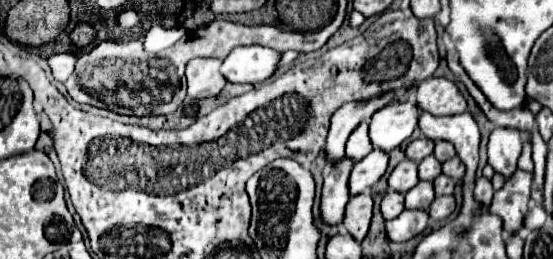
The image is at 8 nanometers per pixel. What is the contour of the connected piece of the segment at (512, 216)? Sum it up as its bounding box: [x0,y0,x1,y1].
[490,169,532,233]

